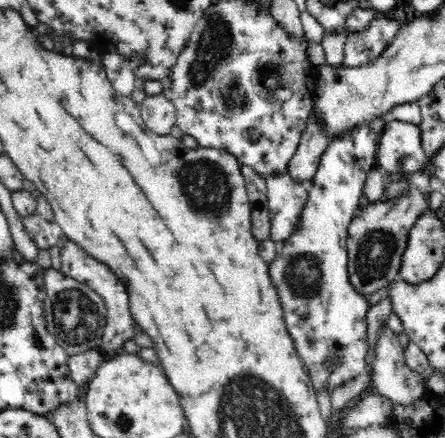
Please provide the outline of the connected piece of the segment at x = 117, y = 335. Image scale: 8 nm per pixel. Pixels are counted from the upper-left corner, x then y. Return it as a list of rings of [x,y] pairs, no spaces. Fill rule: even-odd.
[[[63,235],[57,241],[57,247],[61,253],[61,272],[90,286],[90,288],[102,299],[107,309],[107,323],[102,342],[98,349],[101,351],[113,351],[121,347],[126,341],[130,341],[140,332],[138,325],[134,324],[130,312],[128,291],[121,281],[112,273],[112,270],[103,263],[90,257],[76,242]]]

